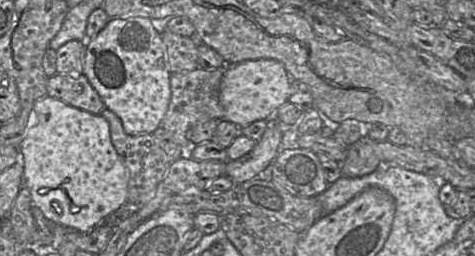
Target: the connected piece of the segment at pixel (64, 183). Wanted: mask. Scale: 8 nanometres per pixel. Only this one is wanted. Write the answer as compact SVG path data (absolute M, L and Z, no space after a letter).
M46 95L32 110L32 123L19 151L23 159L23 182L35 205L51 223L80 233L93 230L128 201L129 172L111 142L109 123L94 115Z

